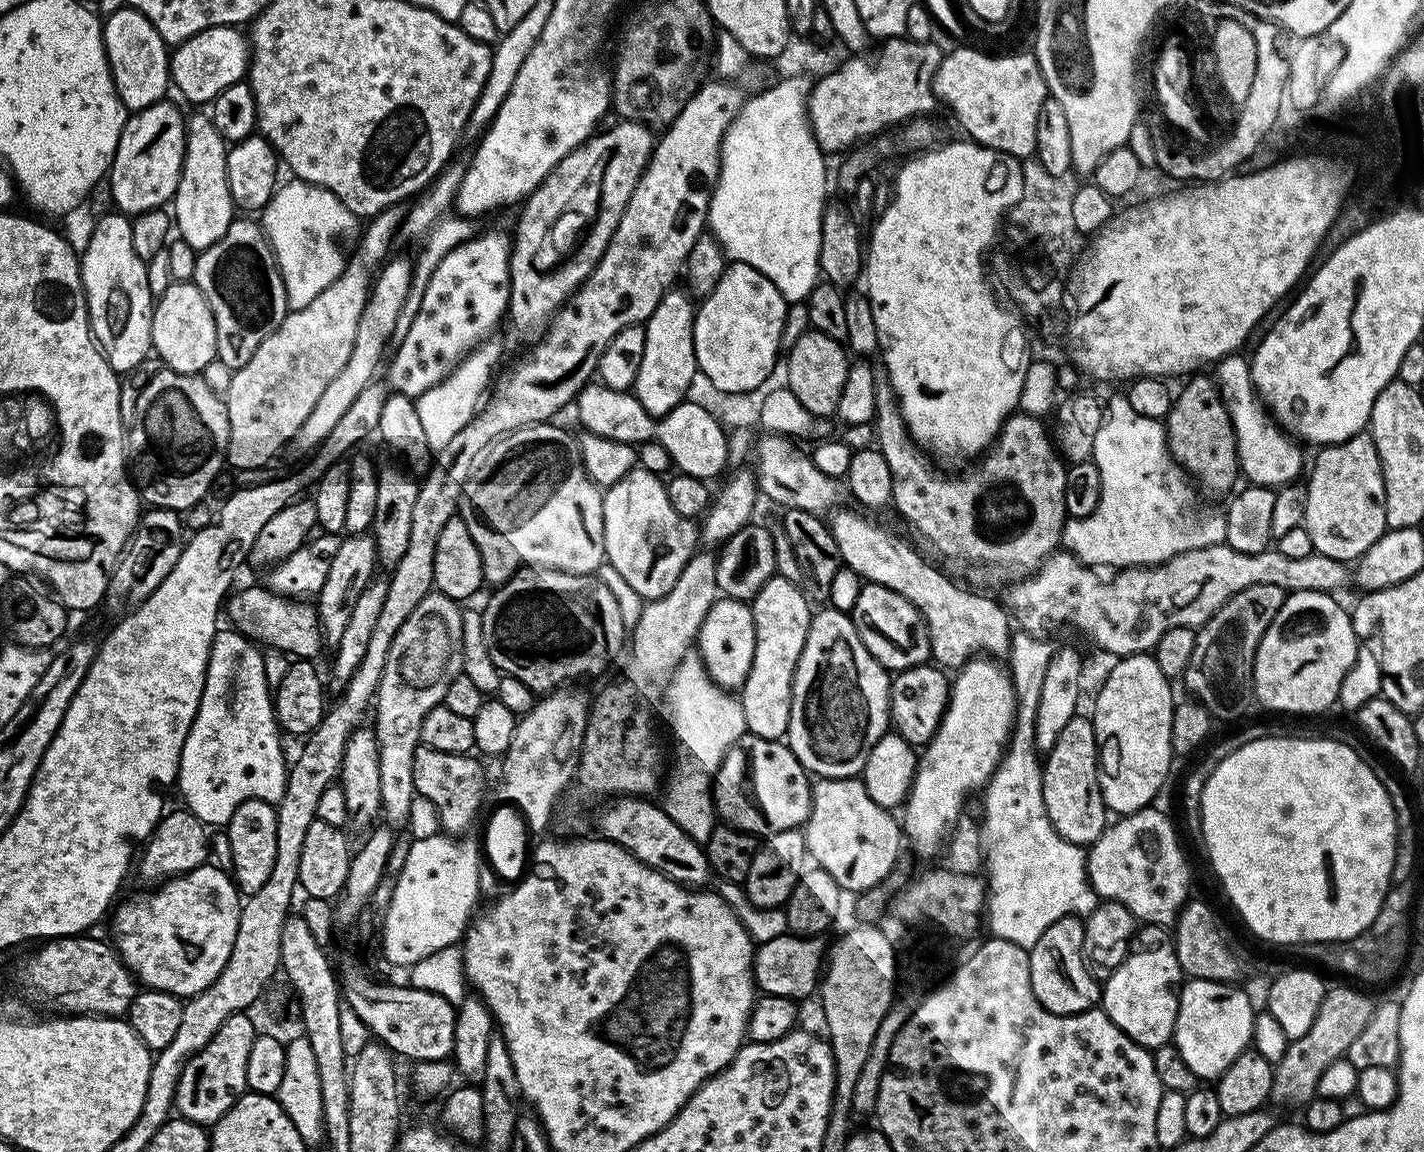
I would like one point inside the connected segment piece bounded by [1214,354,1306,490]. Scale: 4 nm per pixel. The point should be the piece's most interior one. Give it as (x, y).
(1269, 457)

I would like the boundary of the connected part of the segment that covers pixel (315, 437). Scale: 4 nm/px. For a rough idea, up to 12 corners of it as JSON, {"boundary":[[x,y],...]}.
{"boundary":[[413,261],[376,273],[354,350],[286,452],[312,456],[377,379],[412,286]]}

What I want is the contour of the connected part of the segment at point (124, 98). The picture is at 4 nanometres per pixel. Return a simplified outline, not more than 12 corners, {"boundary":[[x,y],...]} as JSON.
{"boundary":[[121,6],[102,20],[129,113],[170,92],[170,48],[150,18]]}

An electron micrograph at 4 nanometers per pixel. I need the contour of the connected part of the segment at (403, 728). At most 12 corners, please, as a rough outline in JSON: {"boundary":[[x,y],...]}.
{"boundary":[[431,591],[376,692],[382,816],[417,799],[422,722],[464,670],[464,612]]}

